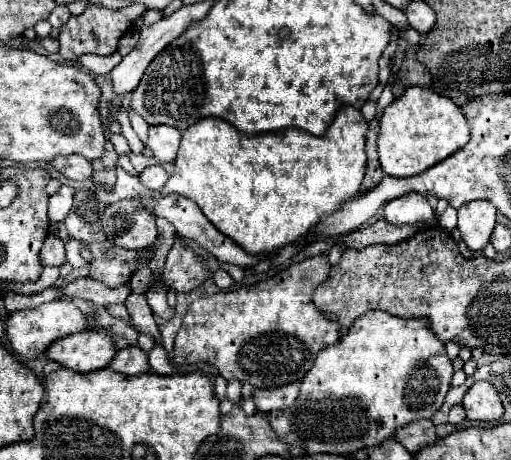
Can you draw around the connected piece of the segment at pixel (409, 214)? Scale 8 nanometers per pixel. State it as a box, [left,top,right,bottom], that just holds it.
[384,194,434,226]

